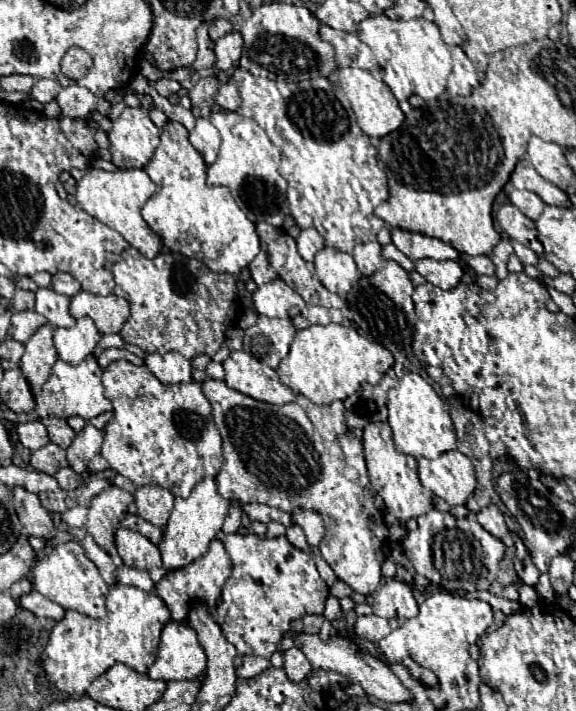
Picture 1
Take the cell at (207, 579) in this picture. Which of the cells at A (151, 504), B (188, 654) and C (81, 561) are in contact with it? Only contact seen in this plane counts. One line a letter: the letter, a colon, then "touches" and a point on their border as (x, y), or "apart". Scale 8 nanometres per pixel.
A: apart
B: touches (178, 622)
C: apart

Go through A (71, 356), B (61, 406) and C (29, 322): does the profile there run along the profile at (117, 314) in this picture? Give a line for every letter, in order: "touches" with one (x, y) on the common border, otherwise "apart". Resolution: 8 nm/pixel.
A: touches (93, 322)
B: apart
C: apart

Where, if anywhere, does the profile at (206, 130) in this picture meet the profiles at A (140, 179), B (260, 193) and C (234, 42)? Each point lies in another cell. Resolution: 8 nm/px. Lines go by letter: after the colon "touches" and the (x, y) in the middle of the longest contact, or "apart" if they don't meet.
A: apart
B: touches (220, 140)
C: apart

